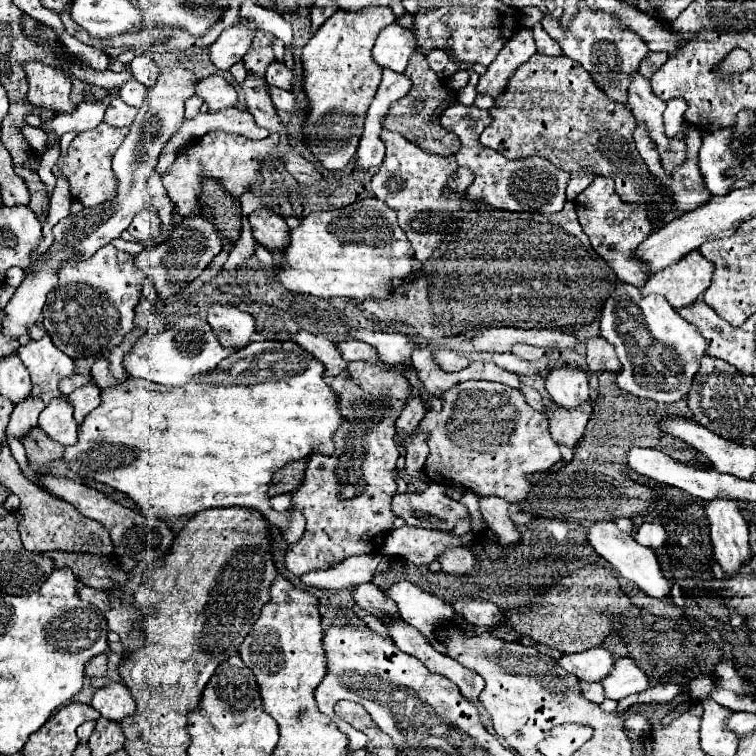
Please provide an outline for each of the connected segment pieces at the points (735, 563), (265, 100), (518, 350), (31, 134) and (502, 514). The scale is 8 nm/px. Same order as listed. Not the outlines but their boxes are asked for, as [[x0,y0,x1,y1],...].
[[704,499,752,575],[242,75,280,131],[512,343,546,361],[20,123,48,155],[478,495,520,547]]

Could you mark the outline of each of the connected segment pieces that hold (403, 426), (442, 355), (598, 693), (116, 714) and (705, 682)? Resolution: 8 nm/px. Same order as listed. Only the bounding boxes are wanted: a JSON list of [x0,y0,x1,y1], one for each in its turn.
[[396,397,424,435],[434,349,470,373],[580,681,606,703],[92,683,136,723],[690,675,714,701]]

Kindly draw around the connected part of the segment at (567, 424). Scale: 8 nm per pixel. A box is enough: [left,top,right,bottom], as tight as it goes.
[546,401,592,449]

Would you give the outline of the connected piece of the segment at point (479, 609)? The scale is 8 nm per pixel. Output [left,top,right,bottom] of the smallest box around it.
[452,597,502,627]

